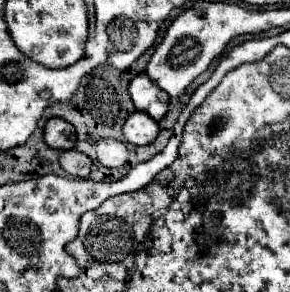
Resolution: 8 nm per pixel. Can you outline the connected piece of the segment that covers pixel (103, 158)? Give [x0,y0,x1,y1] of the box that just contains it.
[96,139,128,167]

